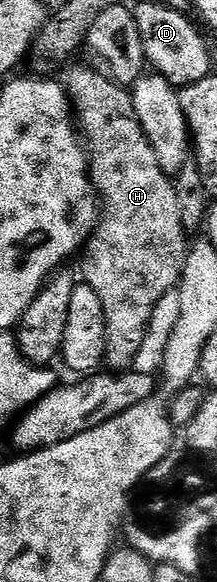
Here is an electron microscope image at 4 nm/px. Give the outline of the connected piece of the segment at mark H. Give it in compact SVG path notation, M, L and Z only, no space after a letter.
M78 71L68 82L72 111L88 144L90 179L94 182L94 189L104 208L98 228L81 256L81 278L89 287L96 289L96 297L100 297L100 305L104 305L105 366L111 372L125 373L133 368L136 353L140 353L140 345L144 345L144 337L152 321L152 309L156 309L160 297L175 290L182 280L182 270L188 254L188 234L181 221L180 201L177 200L175 184L171 176L160 169L160 161L156 161L156 153L140 121L134 116L131 92L125 86L115 83L109 74L99 71Z

